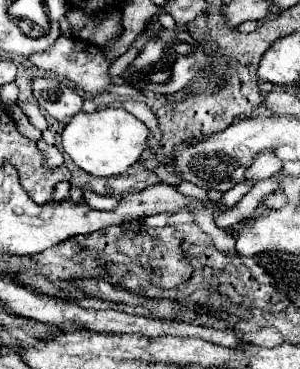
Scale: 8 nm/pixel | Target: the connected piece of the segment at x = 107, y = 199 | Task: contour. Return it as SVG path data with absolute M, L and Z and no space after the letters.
M82 188L81 191L84 195L85 201L94 209L109 211L116 208L119 204L119 201L113 195L99 195L86 188Z

